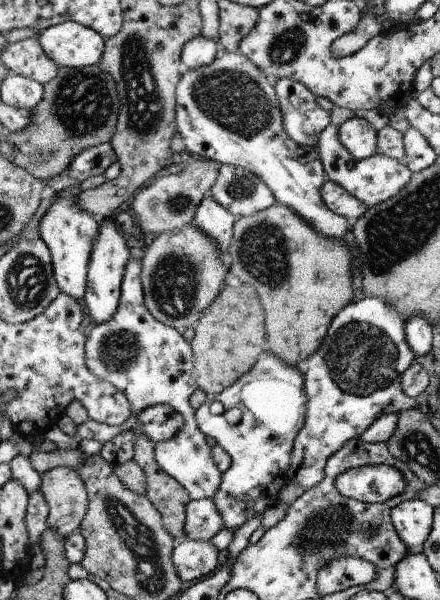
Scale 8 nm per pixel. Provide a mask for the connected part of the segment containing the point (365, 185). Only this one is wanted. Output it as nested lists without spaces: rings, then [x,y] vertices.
[[[331,125],[322,132],[317,150],[324,164],[328,181],[341,185],[368,208],[377,206],[400,194],[412,179],[413,172],[408,166],[403,161],[393,160],[392,157],[378,154],[362,161],[356,160],[353,154],[342,145],[339,128],[336,125]]]

